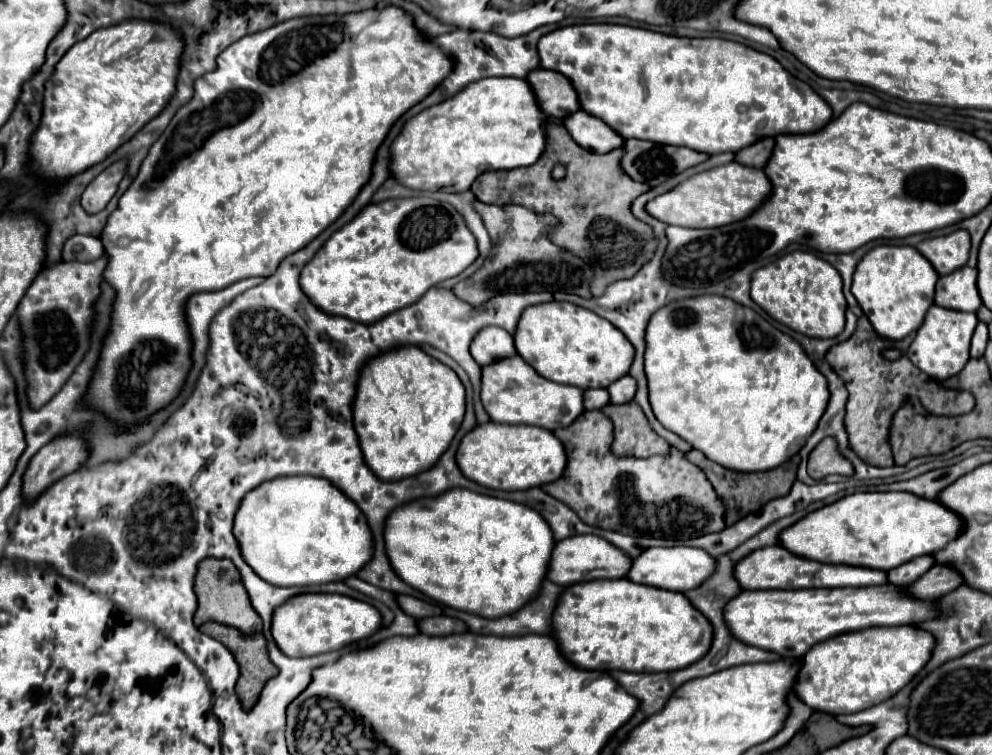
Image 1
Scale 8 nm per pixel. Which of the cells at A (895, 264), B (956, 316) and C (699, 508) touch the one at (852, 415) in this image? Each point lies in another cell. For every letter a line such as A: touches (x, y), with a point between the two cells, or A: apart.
A: touches (884, 336)
B: touches (921, 370)
C: apart

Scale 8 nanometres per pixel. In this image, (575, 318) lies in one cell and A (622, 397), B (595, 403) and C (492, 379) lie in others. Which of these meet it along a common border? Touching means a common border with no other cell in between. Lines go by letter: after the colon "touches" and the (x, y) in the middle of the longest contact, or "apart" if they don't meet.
A: touches (617, 379)
B: touches (596, 388)
C: touches (546, 377)

